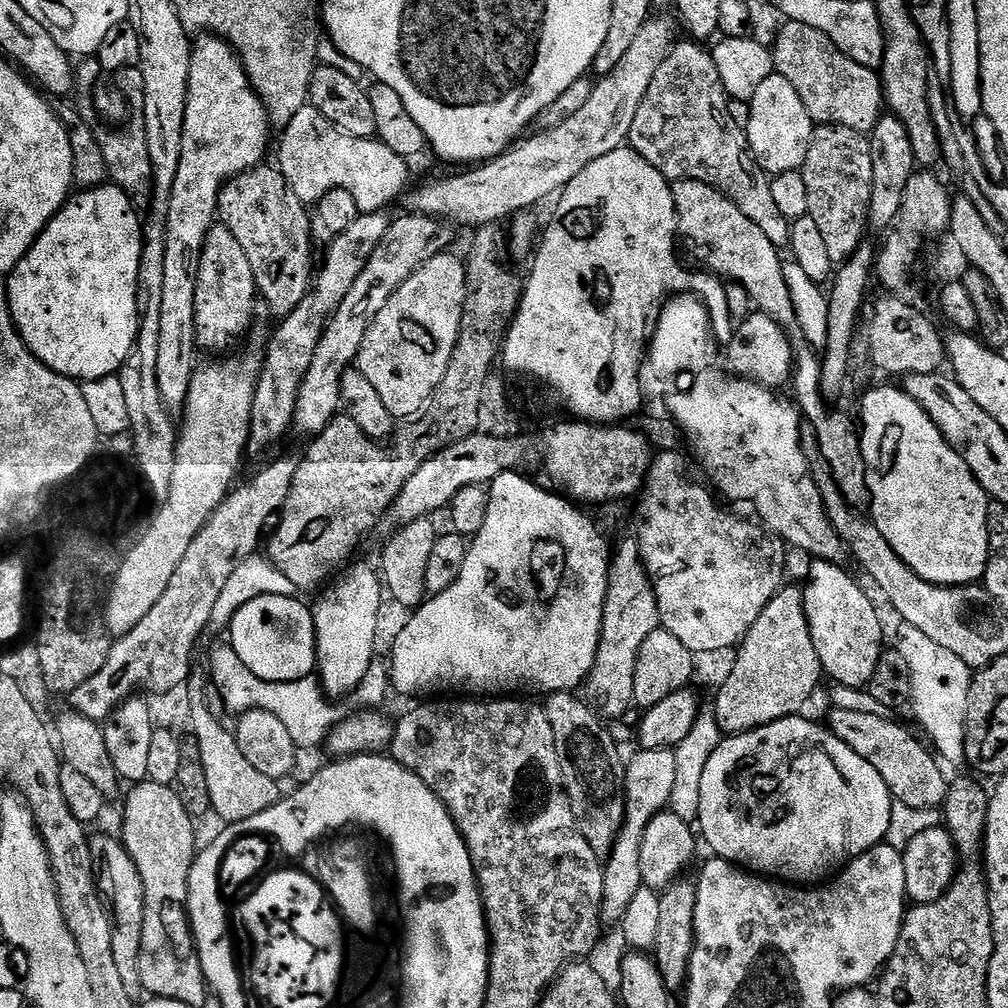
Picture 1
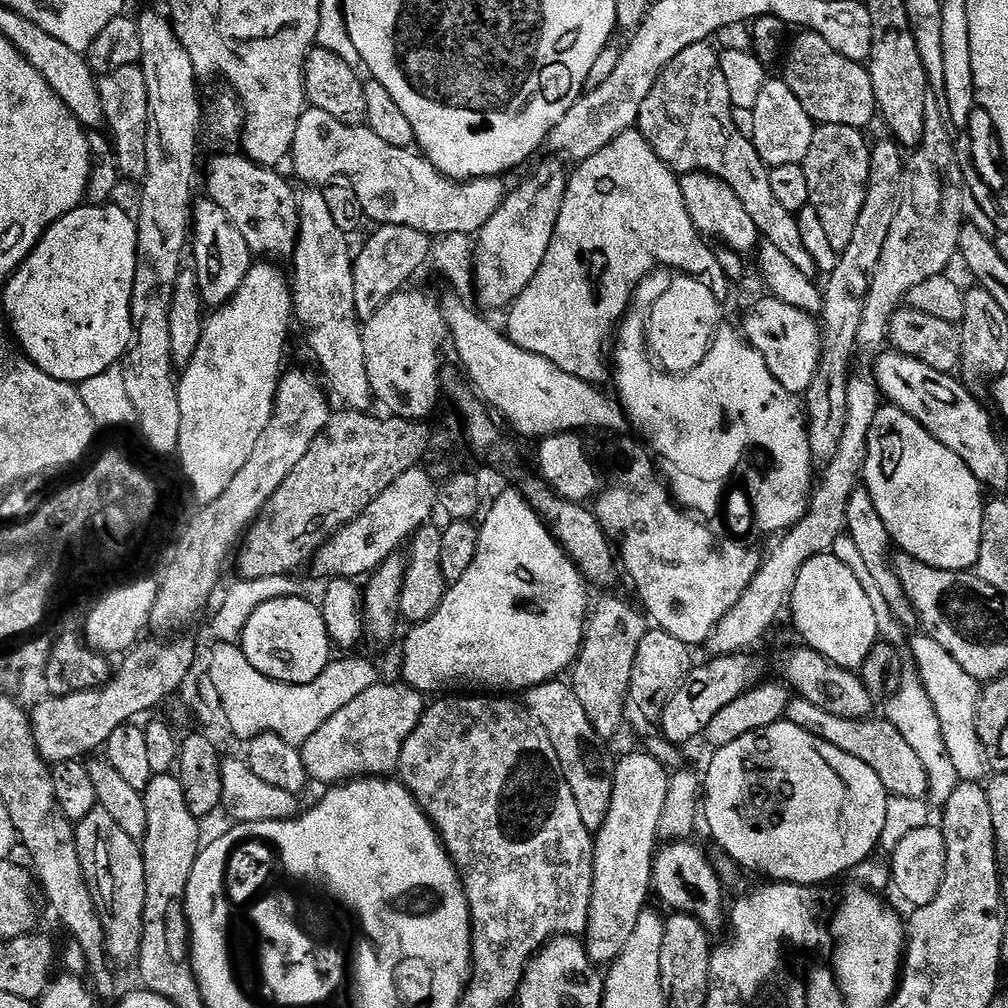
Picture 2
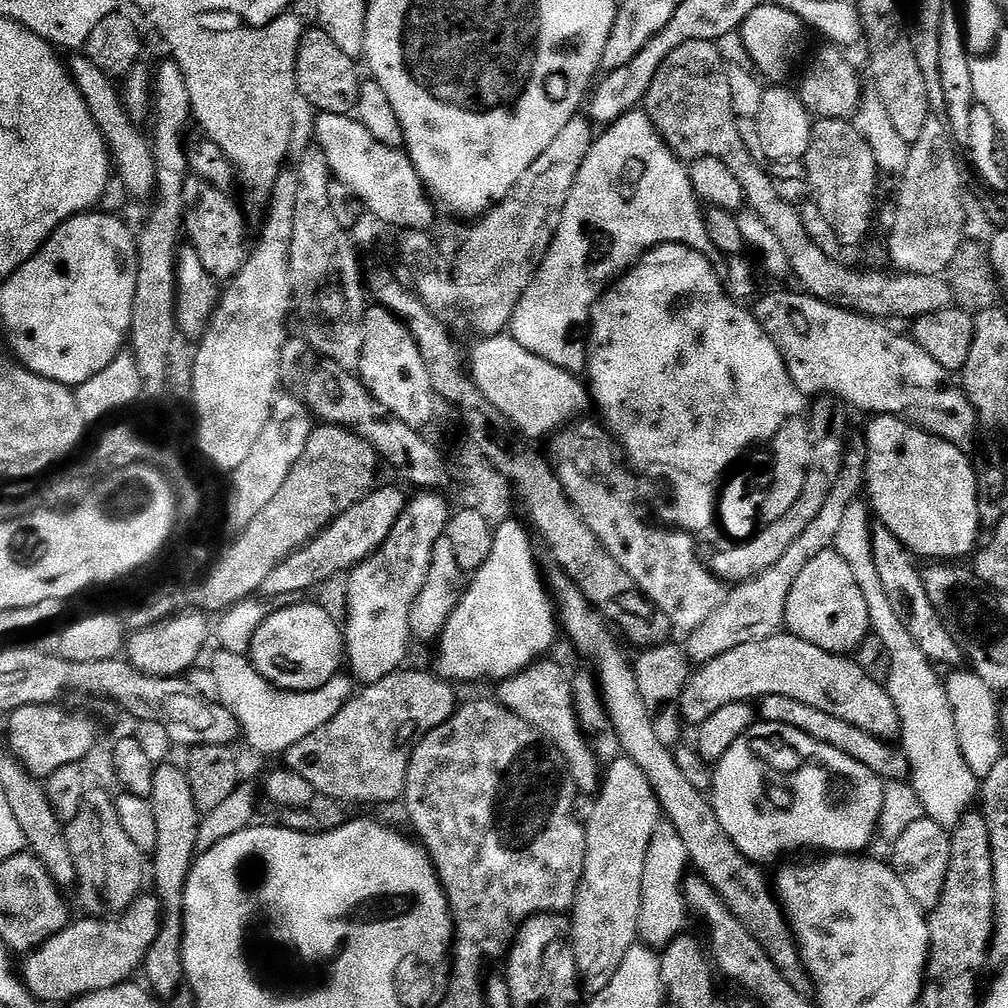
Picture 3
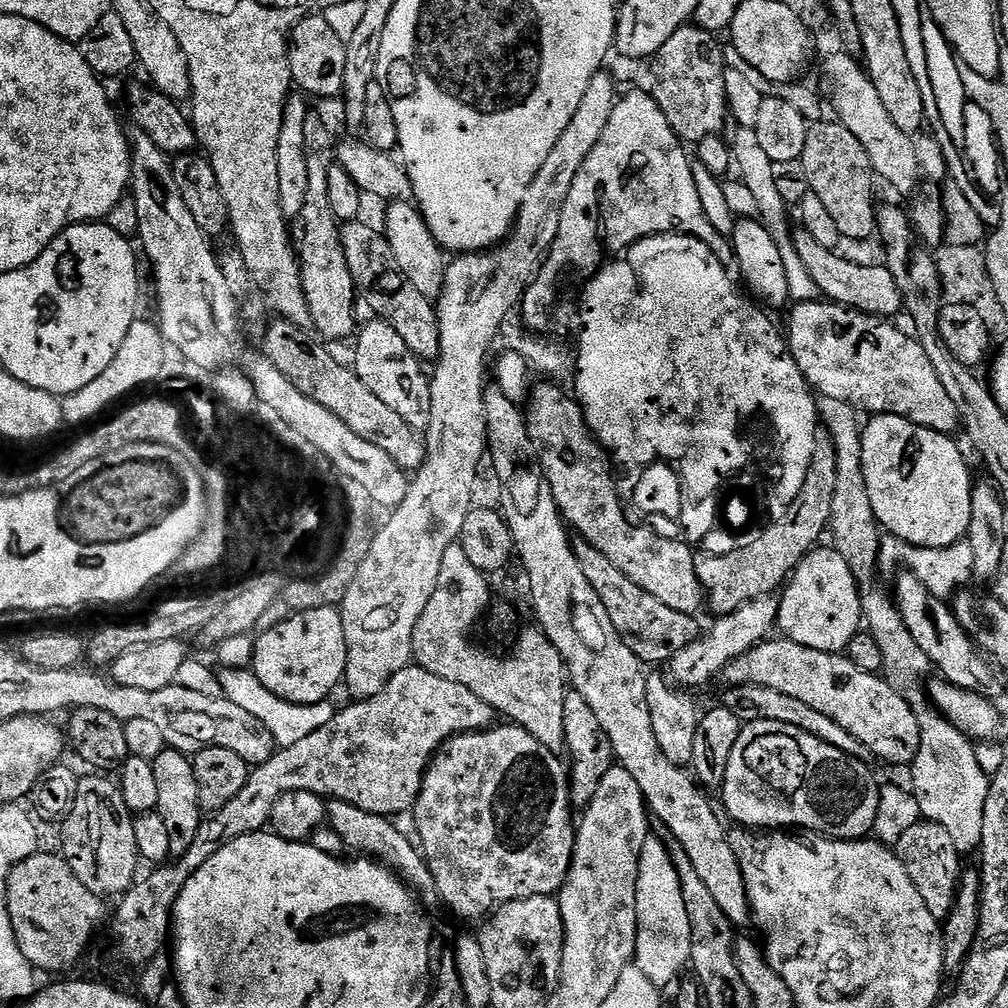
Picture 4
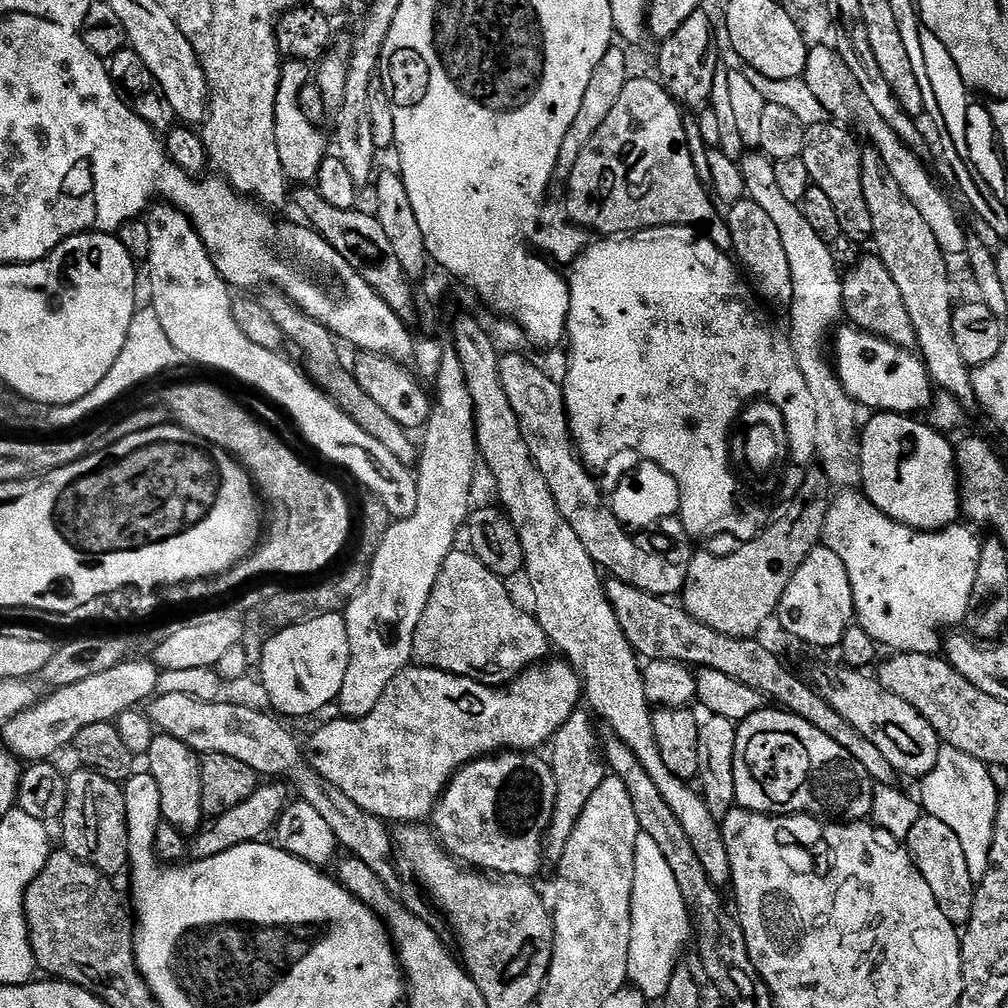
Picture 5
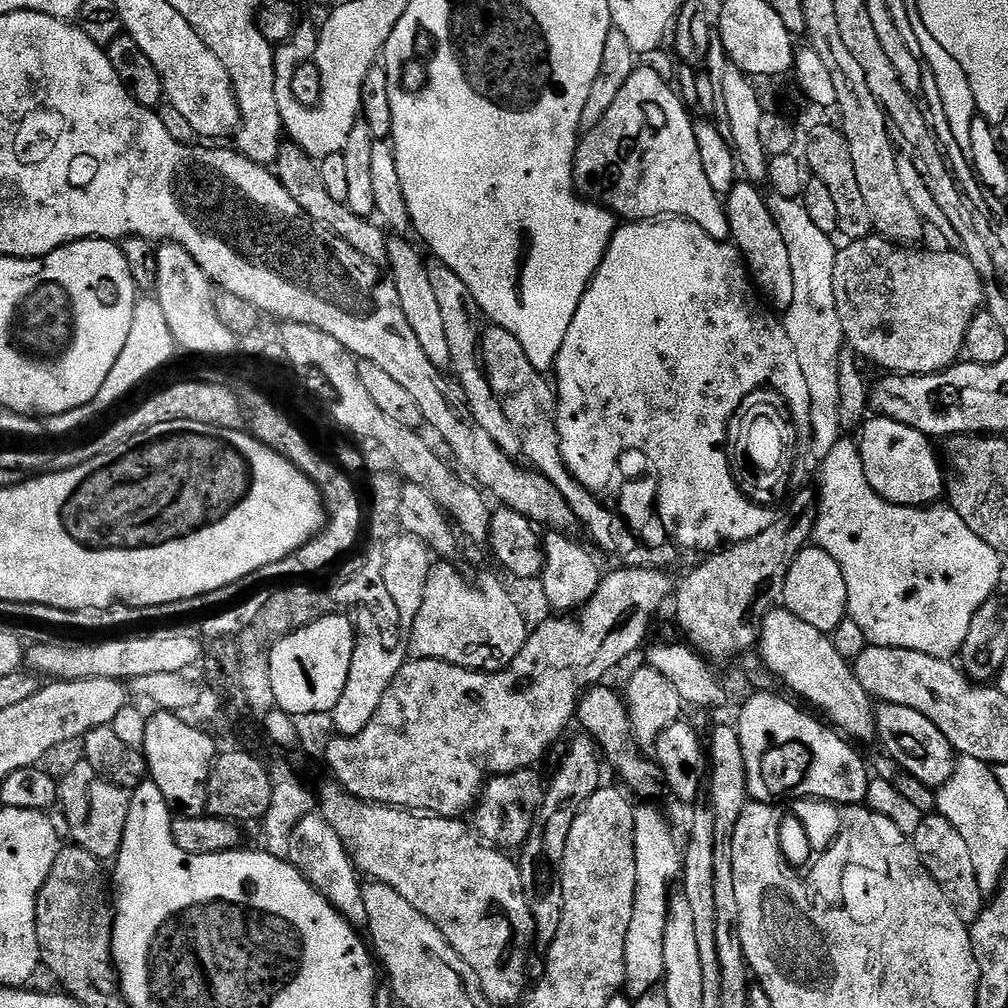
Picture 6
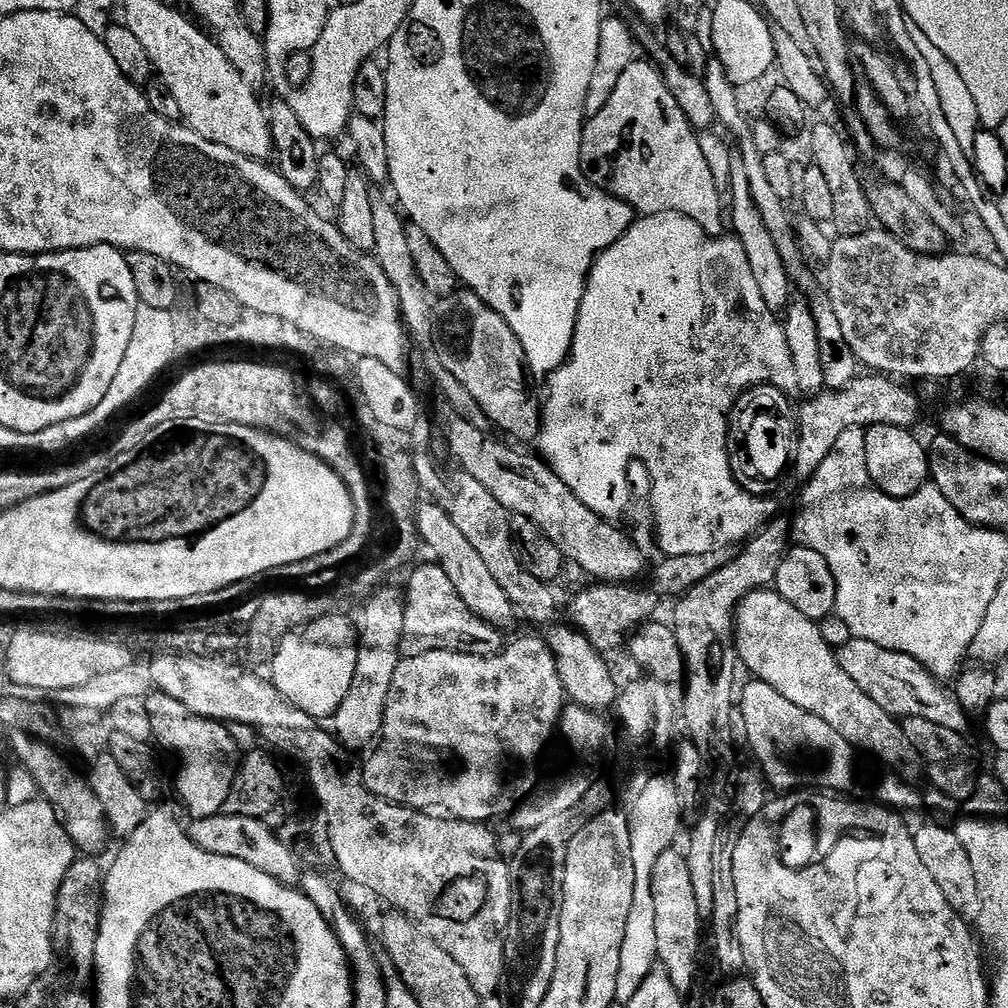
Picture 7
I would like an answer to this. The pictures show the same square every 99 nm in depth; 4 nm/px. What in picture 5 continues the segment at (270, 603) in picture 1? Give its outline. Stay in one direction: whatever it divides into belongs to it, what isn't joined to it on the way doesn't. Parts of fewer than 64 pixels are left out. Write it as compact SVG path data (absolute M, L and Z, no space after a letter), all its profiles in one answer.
M332 610L322 617L273 631L265 640L264 649L261 651L258 680L269 695L271 707L277 708L275 711L281 717L312 716L315 712L322 711L327 704L335 705L339 701L342 682L346 679L346 666L350 666L350 638L346 634L343 615L339 611Z

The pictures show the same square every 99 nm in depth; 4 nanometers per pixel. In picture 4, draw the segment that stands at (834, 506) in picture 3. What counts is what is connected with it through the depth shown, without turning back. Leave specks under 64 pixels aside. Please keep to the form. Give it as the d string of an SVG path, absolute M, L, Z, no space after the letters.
M775 595L759 596L756 600L738 606L738 610L730 614L716 616L709 632L707 629L697 636L694 642L690 642L690 646L678 650L678 654L674 654L674 658L668 661L666 675L669 681L685 690L697 690L703 684L710 683L715 676L717 679L734 658L746 654L753 646L764 643L773 635L779 609L780 602Z

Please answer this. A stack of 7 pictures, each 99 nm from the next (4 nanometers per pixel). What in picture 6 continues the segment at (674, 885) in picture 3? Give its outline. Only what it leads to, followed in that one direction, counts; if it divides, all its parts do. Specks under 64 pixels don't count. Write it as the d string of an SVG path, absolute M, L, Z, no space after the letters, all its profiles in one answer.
M640 806L636 808L636 893L630 930L626 930L626 958L624 959L624 988L632 998L649 995L652 988L664 979L662 966L662 938L666 938L666 914L670 893L682 872L682 848L676 845L668 824L658 813Z

